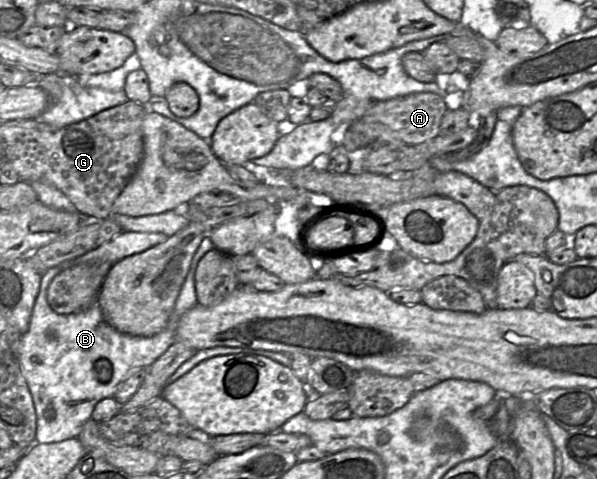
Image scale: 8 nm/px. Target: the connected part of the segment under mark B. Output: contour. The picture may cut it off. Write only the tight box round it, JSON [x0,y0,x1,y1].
[19,231,214,443]

